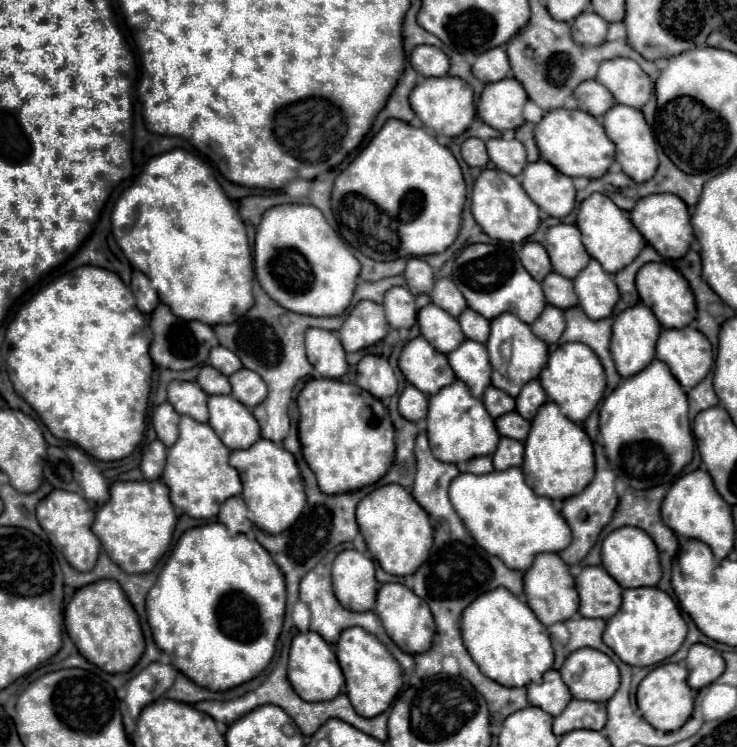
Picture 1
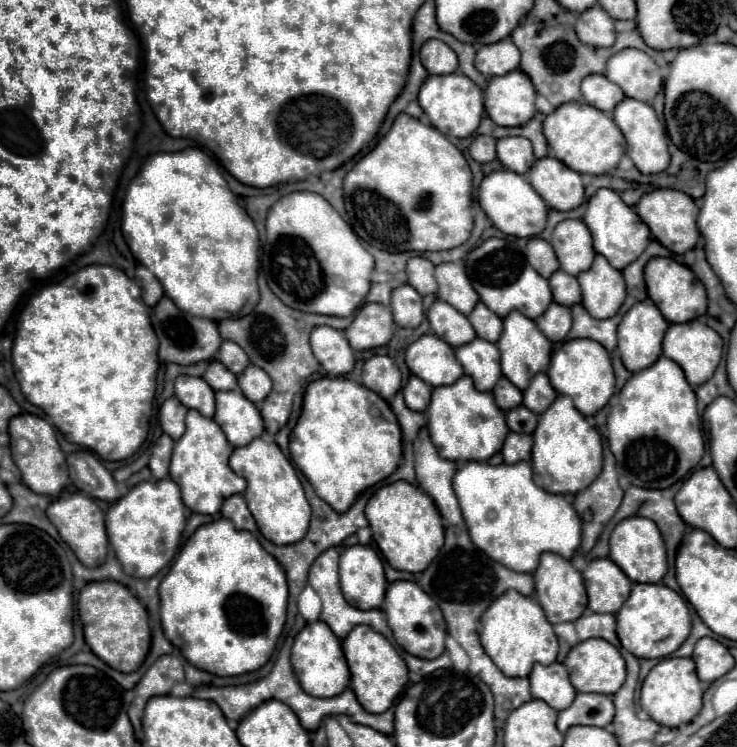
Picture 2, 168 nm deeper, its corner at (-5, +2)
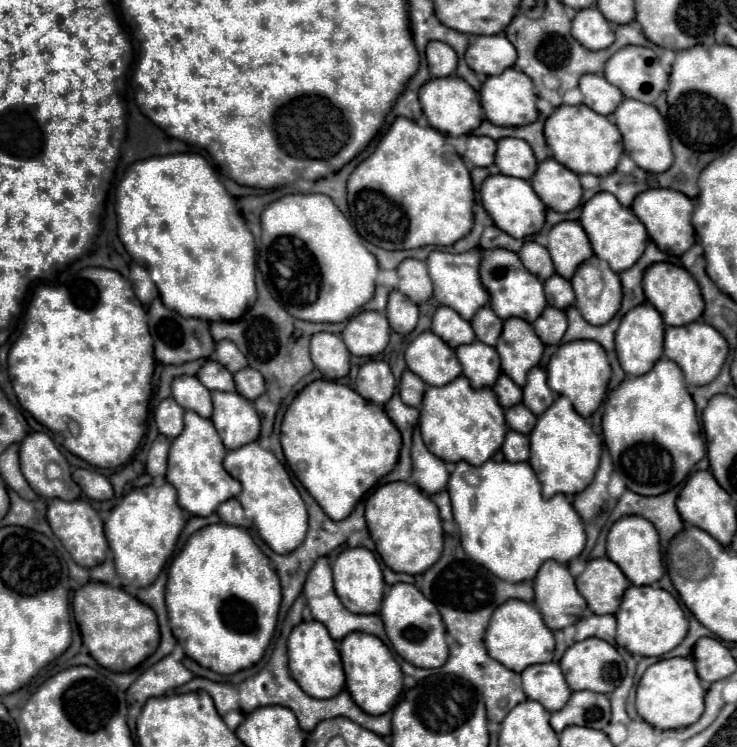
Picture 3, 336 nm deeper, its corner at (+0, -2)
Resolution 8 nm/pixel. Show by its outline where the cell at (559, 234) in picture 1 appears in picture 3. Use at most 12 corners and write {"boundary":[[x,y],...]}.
{"boundary":[[560,222],[548,232],[556,274],[570,280],[592,256],[578,222]]}

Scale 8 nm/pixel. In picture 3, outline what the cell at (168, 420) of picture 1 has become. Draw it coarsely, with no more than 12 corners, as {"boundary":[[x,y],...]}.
{"boundary":[[164,398],[154,418],[170,440],[184,428],[184,408]]}

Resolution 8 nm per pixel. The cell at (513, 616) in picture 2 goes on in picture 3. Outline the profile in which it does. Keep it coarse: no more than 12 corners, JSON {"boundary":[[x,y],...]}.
{"boundary":[[508,600],[486,630],[488,654],[514,672],[552,662],[538,608]]}

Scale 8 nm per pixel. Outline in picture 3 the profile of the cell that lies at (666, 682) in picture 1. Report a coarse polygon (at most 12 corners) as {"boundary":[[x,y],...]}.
{"boundary":[[692,658],[648,666],[636,710],[654,728],[686,728],[704,712]]}

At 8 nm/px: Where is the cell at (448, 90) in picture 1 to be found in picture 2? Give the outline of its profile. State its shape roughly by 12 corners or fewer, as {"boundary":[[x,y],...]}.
{"boundary":[[461,72],[429,76],[419,106],[445,136],[471,136],[483,92]]}

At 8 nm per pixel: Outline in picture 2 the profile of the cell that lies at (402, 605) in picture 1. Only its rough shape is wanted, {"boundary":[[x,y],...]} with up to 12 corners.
{"boundary":[[391,582],[383,612],[417,658],[445,650],[445,620],[415,582]]}

